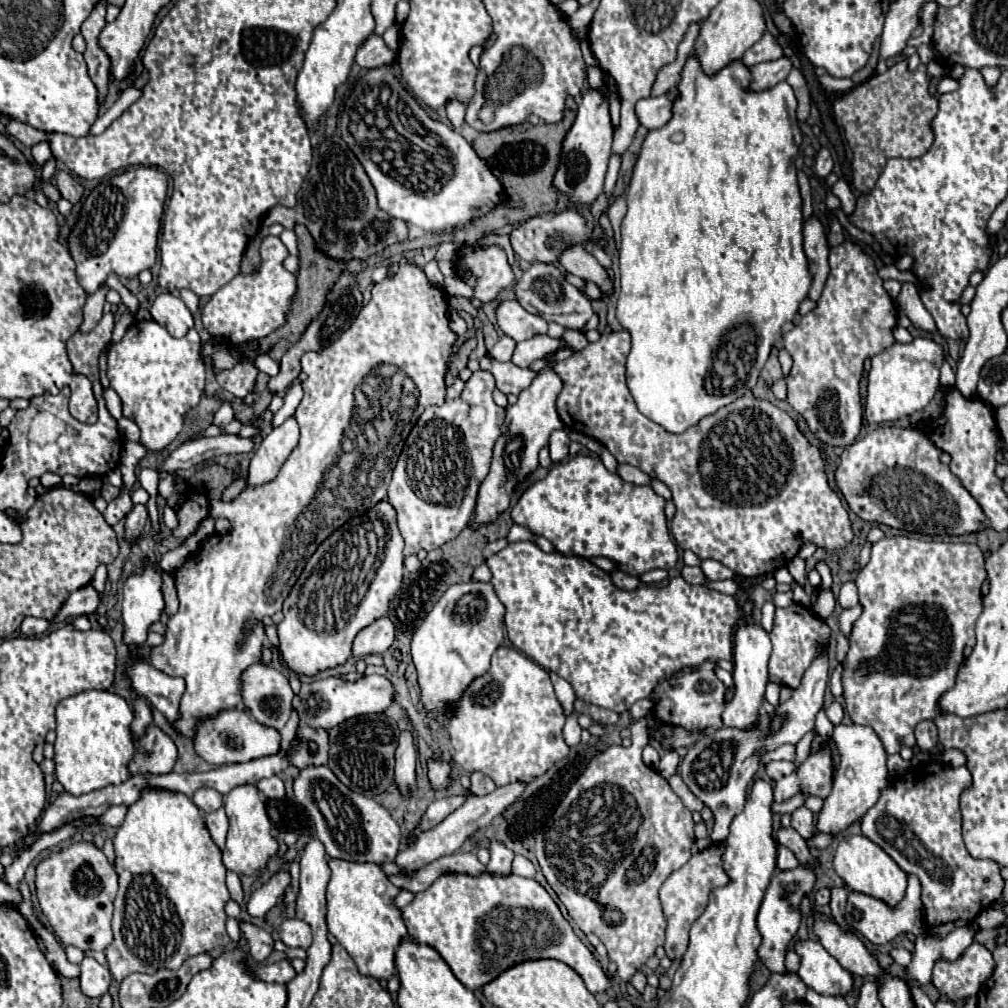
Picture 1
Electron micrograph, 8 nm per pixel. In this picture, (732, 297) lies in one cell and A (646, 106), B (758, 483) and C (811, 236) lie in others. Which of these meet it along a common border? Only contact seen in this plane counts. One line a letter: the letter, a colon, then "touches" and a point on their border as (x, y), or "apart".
A: touches (670, 117)
B: touches (648, 416)
C: touches (807, 259)

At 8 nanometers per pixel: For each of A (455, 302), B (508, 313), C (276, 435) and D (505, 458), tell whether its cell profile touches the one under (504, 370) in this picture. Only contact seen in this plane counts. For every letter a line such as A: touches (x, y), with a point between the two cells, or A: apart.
A: apart
B: apart
C: apart
D: touches (529, 384)

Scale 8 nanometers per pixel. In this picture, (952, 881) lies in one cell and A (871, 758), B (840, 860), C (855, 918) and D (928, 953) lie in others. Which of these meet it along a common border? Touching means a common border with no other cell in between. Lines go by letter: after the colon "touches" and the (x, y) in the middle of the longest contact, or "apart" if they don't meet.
A: touches (876, 801)
B: touches (885, 852)
C: touches (920, 898)
D: touches (948, 931)

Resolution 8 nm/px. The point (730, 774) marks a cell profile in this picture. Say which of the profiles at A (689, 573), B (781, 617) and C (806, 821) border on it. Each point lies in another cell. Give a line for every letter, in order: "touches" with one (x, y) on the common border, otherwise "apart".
A: apart
B: touches (806, 670)
C: apart

